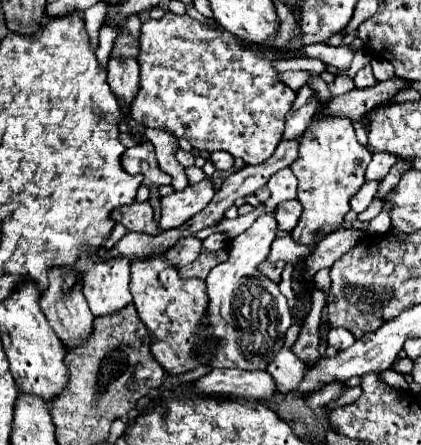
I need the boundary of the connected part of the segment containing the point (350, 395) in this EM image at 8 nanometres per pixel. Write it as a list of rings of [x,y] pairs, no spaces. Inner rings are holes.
[[[355,386],[348,388],[341,398],[337,399],[335,402],[328,404],[329,409],[334,409],[336,407],[341,407],[347,404],[355,402],[362,394],[362,389],[360,386]],[[338,405],[338,406],[335,406]]]

